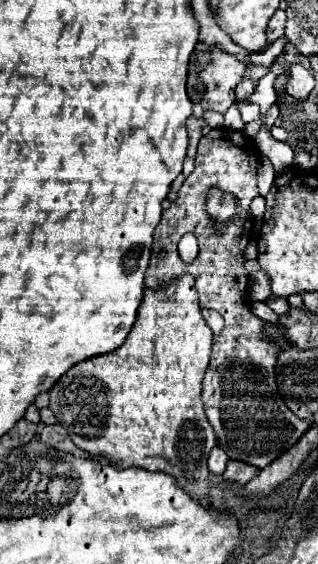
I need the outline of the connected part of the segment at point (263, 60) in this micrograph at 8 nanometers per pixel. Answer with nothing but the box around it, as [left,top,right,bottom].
[249,37,287,67]

